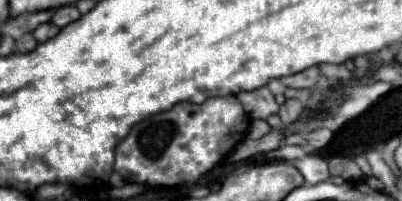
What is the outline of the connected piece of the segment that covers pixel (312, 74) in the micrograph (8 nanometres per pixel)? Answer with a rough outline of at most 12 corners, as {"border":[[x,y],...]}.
{"border":[[309,67],[283,77],[293,89],[313,89],[319,81],[319,67]]}

